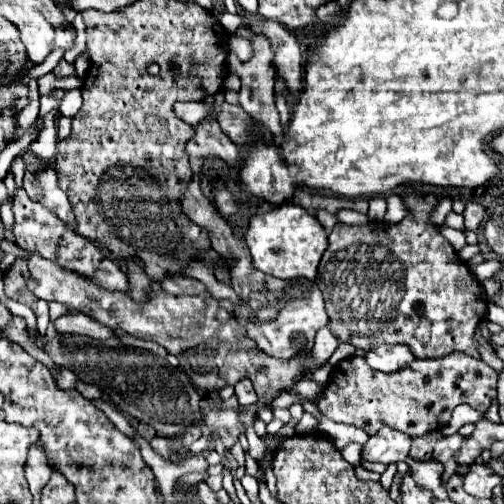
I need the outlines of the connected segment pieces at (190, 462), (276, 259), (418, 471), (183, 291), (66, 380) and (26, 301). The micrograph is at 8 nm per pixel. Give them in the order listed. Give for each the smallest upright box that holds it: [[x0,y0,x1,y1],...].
[[133,433,207,503],[245,203,327,279],[409,461,447,499],[161,277,207,295],[57,369,79,389],[3,261,37,305]]

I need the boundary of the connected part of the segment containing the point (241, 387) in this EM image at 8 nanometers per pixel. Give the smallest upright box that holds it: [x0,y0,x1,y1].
[235,379,257,405]

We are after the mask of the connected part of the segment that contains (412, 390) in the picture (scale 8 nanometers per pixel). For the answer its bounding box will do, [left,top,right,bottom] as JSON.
[317,353,499,437]

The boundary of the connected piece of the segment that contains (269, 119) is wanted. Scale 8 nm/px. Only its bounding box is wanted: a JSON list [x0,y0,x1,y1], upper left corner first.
[227,37,283,145]

